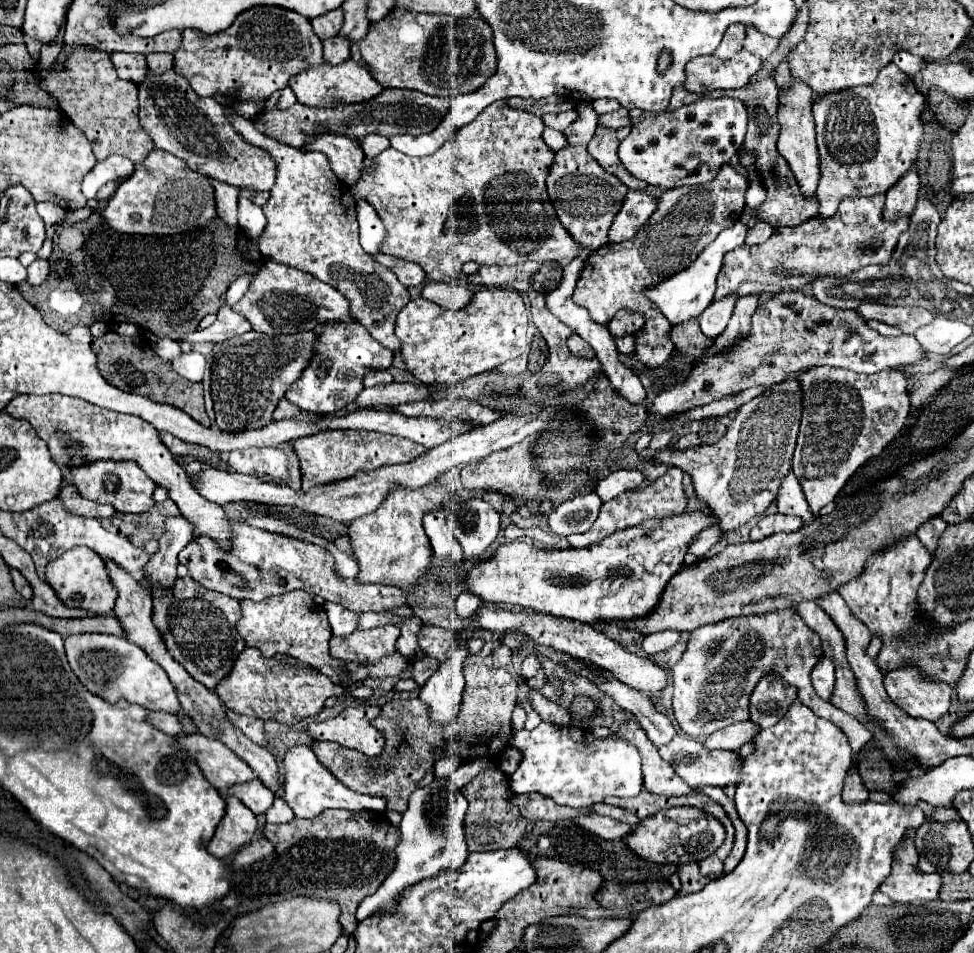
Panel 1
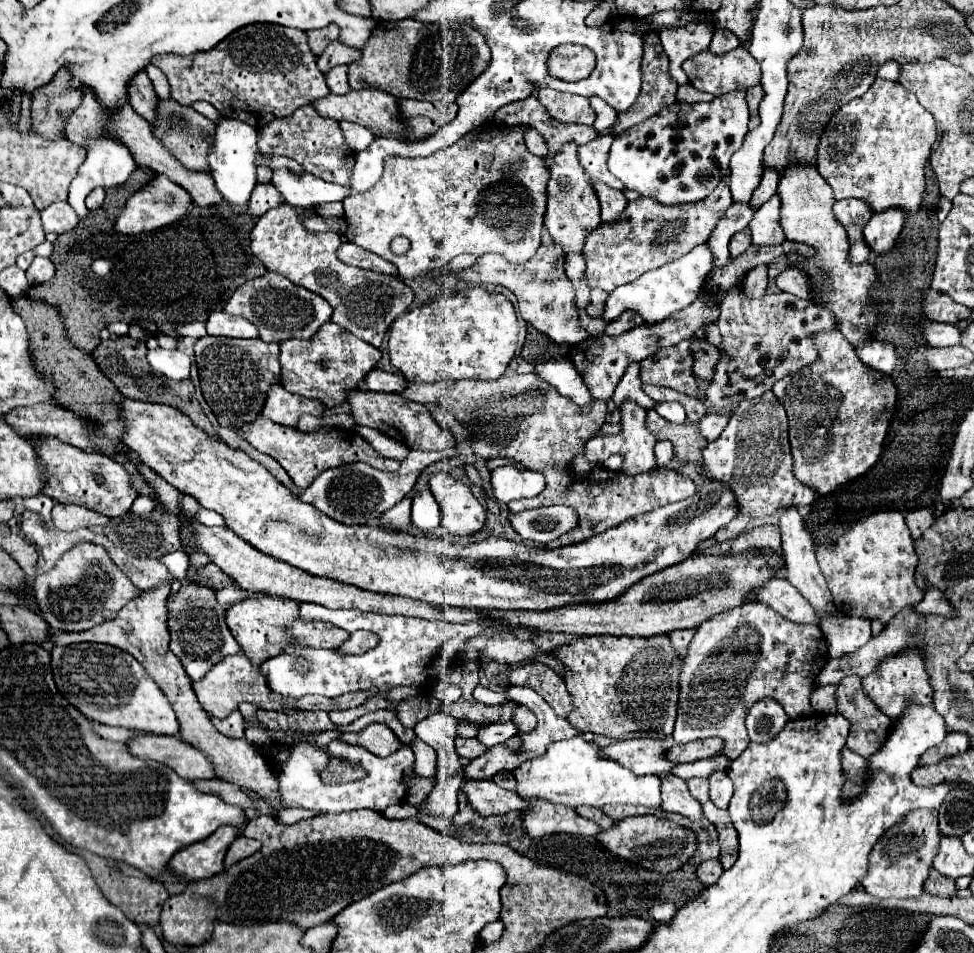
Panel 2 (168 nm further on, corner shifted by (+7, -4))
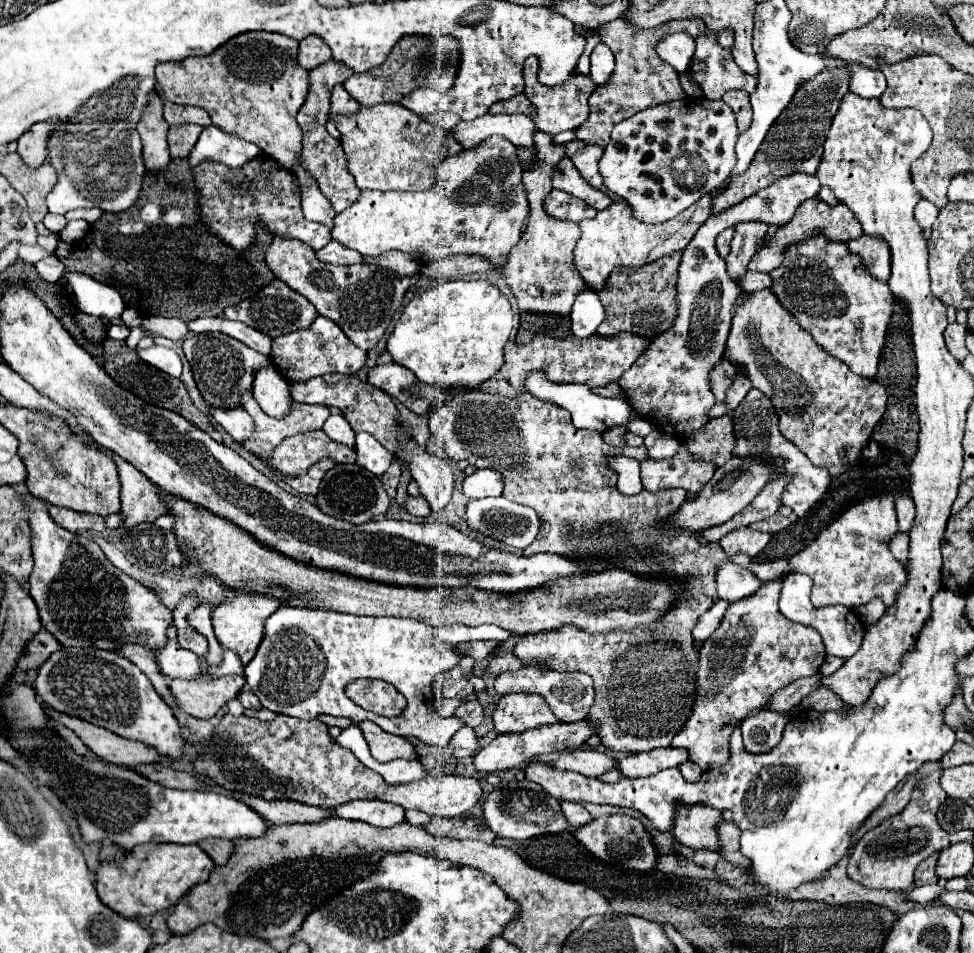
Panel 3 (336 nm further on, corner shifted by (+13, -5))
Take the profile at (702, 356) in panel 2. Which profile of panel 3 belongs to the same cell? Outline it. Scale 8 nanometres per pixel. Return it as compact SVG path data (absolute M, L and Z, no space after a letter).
M726 359L714 367L714 371L712 371L712 393L716 395L716 401L726 399L726 391L730 387L732 375L736 375L736 367Z

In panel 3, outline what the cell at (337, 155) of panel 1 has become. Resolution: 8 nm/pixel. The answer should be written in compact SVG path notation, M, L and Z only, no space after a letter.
M328 61L328 63L324 63L324 67L312 69L310 71L310 91L308 91L304 105L298 111L298 123L304 131L302 163L318 179L320 191L328 197L328 201L332 203L336 213L342 213L360 197L360 189L356 187L352 175L348 173L346 157L340 147L340 141L334 139L326 131L326 121L328 121L328 113L330 113L330 93L334 89L334 85L344 83L350 75L352 75L352 71L348 71L348 67L340 67L336 61Z

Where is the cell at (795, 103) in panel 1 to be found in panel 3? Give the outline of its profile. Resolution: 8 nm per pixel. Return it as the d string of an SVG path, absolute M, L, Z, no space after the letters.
M820 235L788 249L784 263L772 271L770 277L770 291L778 297L780 305L796 317L798 325L808 331L824 351L844 361L856 375L868 379L876 375L894 305L888 283L864 275L856 255L840 247L840 243L820 239Z

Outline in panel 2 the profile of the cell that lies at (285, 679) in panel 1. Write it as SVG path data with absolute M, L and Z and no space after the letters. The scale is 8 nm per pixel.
M244 654L226 656L218 666L214 666L214 670L210 670L210 674L206 674L206 678L202 678L198 682L192 682L192 688L194 688L202 708L214 718L230 716L230 712L236 710L238 704L242 704L242 702L252 702L258 708L274 708L274 710L282 710L282 712L288 712L288 714L298 712L294 708L296 698L272 692L266 678L262 678L260 668L254 666L248 660L248 656L244 656Z

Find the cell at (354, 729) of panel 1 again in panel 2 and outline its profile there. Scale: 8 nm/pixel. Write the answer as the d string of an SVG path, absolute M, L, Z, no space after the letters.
M370 724L360 734L358 732L342 732L338 738L344 744L362 746L376 756L390 756L392 752L396 752L402 746L402 742L396 738L396 734L384 724Z

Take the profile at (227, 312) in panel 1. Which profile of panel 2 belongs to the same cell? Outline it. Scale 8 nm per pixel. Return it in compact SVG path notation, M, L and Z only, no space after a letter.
M226 312L210 314L206 322L210 336L230 336L230 338L256 338L258 330L246 318L230 316Z

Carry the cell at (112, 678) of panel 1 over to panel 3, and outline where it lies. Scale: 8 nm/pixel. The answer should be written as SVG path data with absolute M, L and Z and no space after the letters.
M60 649L36 673L36 695L60 713L80 717L124 739L142 741L162 757L180 759L184 739L170 707L160 699L148 677L124 655L102 649Z

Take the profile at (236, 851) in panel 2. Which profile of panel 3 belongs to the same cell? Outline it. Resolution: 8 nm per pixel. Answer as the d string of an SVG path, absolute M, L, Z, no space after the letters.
M210 837L210 839L204 839L198 843L206 853L208 857L216 863L216 865L224 865L230 857L230 851L234 847L234 841L228 841L228 839L216 839L216 837Z

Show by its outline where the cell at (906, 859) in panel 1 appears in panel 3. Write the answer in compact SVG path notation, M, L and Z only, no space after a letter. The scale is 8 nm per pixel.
M932 771L930 775L922 777L914 787L908 805L900 813L888 817L884 823L868 831L854 845L852 855L848 857L850 879L872 889L908 891L914 885L914 869L918 863L954 843L956 837L946 833L938 823L938 811L946 801L946 793L940 787L940 777L942 771Z

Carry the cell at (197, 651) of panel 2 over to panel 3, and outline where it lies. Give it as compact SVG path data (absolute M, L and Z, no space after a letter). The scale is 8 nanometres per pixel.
M224 649L224 661L220 667L210 667L212 673L216 673L218 677L220 675L244 675L244 665L240 663L240 659L236 657L234 651L228 651Z

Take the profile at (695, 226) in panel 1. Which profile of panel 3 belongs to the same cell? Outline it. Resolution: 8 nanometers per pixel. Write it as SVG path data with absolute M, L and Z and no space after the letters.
M704 195L678 217L658 225L636 223L636 219L632 219L632 213L628 211L628 203L624 201L610 203L604 211L598 211L594 219L580 221L582 237L580 243L576 245L576 255L574 255L580 275L584 277L588 287L597 292L600 287L604 287L608 275L616 265L642 267L646 263L652 263L654 259L660 259L662 255L672 255L674 251L684 249L690 243L690 239L696 235L700 225L712 215L710 201L712 195Z

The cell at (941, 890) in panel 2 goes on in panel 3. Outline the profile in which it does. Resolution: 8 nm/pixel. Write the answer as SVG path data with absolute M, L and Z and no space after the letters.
M938 853L930 855L928 859L924 859L924 861L916 867L916 873L914 873L914 883L916 883L916 885L926 885L926 883L936 883L936 881L938 881L938 877L936 877L936 873L934 873L936 859L938 859Z

